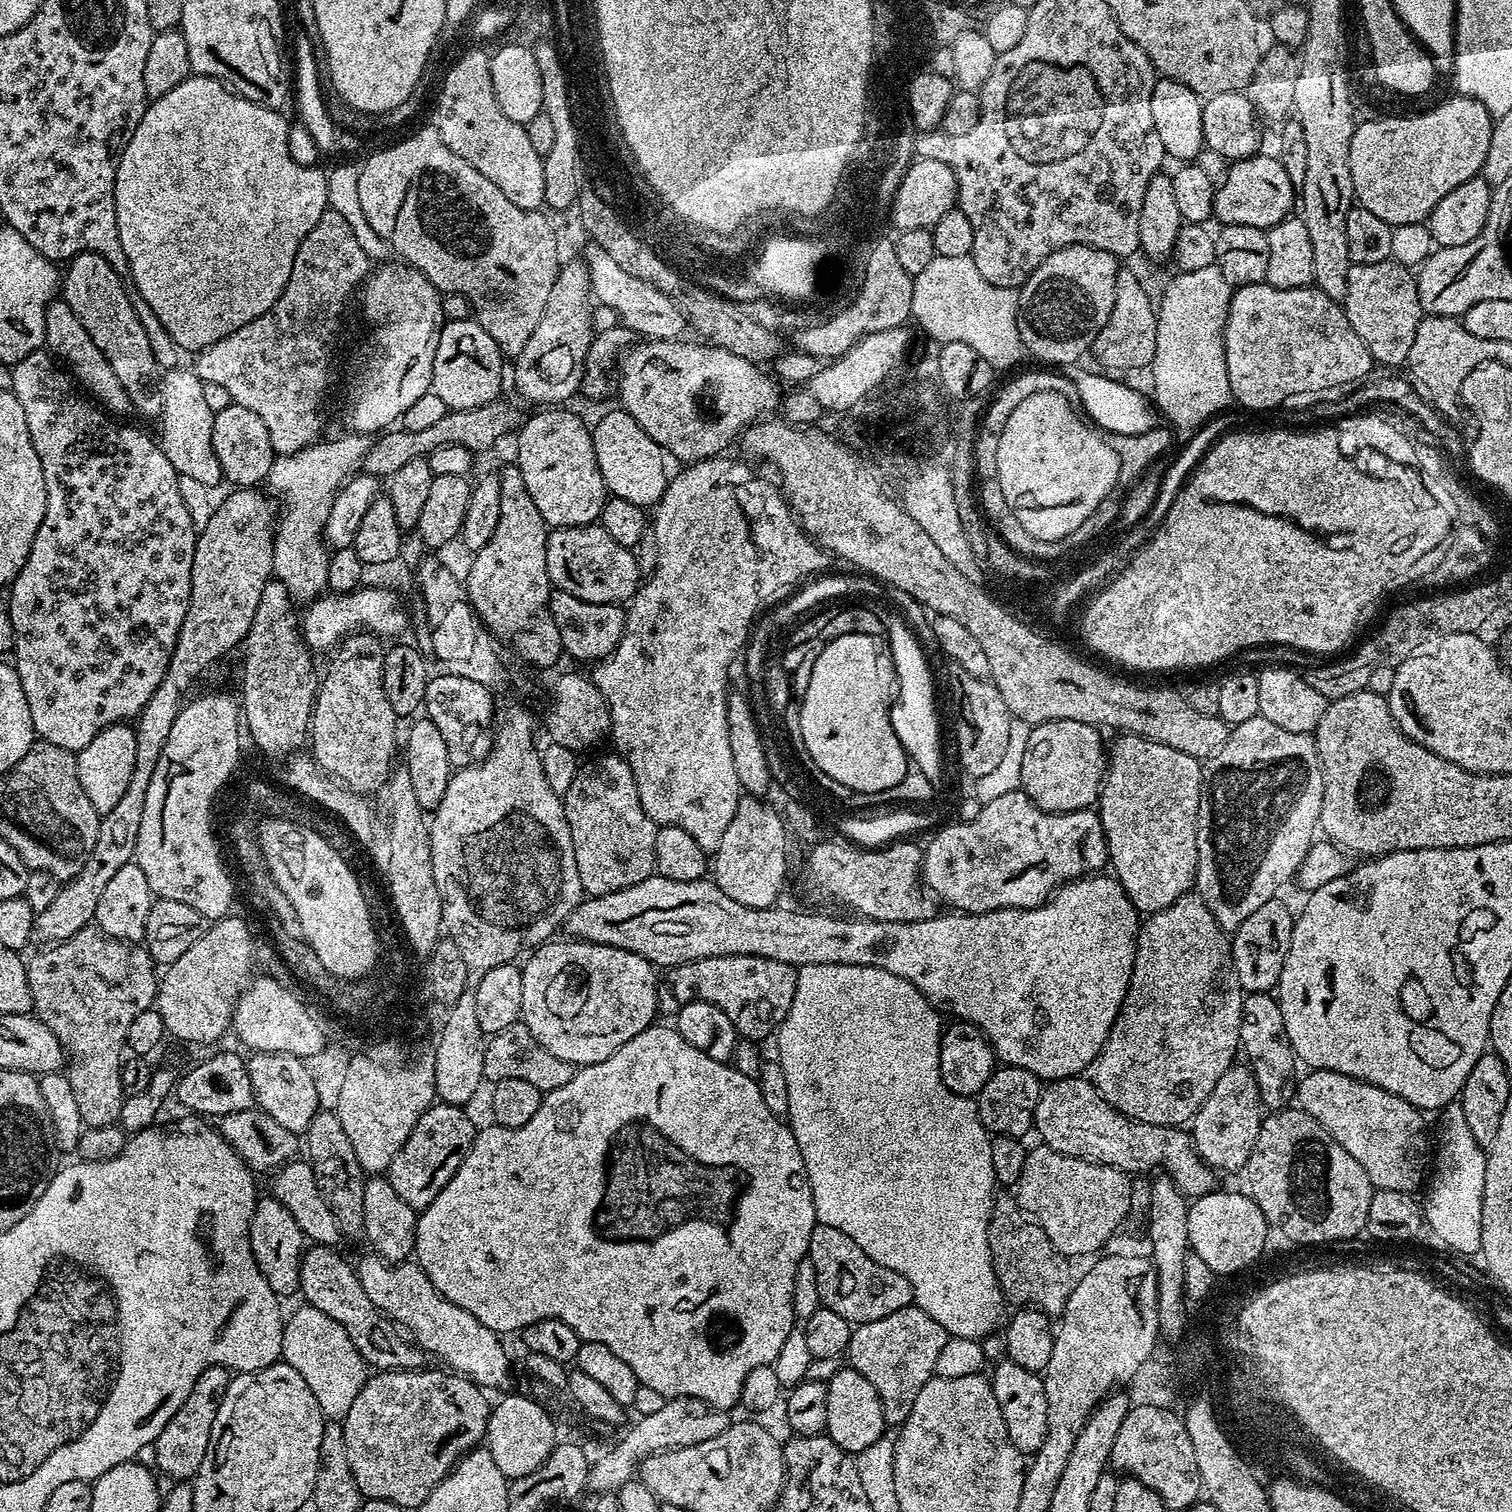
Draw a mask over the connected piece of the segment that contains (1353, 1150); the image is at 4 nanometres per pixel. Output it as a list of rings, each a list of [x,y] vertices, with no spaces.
[[[1317,1068],[1307,1074],[1309,1076],[1301,1075],[1296,1085],[1294,1100],[1300,1109],[1320,1123],[1326,1134],[1330,1134],[1330,1138],[1334,1138],[1334,1142],[1338,1142],[1338,1146],[1342,1146],[1342,1150],[1346,1150],[1346,1154],[1350,1154],[1350,1158],[1354,1158],[1354,1162],[1358,1162],[1358,1166],[1366,1170],[1373,1189],[1415,1193],[1416,1187],[1425,1183],[1426,1169],[1430,1164],[1430,1136],[1429,1133],[1428,1136],[1424,1133],[1425,1113],[1410,1102],[1364,1080],[1355,1080],[1353,1076],[1325,1068]]]

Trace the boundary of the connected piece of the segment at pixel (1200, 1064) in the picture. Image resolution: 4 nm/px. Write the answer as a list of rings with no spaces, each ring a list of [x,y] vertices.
[[[1199,892],[1182,894],[1178,902],[1151,913],[1136,934],[1136,957],[1128,993],[1104,1049],[1096,1057],[1094,1083],[1102,1098],[1129,1120],[1187,1125],[1206,1098],[1210,1098],[1218,1078],[1237,1059],[1245,995],[1234,974],[1229,933],[1210,914],[1210,906],[1202,902]]]

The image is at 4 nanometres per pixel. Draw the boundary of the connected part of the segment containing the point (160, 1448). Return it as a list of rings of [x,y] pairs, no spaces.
[[[207,1367],[194,1382],[193,1389],[176,1411],[175,1417],[166,1424],[162,1434],[157,1438],[152,1450],[156,1454],[155,1467],[172,1477],[170,1479],[173,1481],[184,1482],[195,1477],[205,1457],[205,1452],[209,1448],[210,1430],[213,1429],[215,1415],[218,1414],[231,1377],[227,1368]]]

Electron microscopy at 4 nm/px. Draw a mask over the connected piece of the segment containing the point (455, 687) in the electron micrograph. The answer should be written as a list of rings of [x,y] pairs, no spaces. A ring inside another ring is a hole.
[[[449,674],[442,676],[433,675],[426,686],[424,695],[423,711],[427,719],[438,726],[442,733],[442,738],[446,741],[446,754],[450,754],[450,762],[453,769],[471,768],[473,764],[481,764],[487,756],[492,755],[494,747],[494,729],[498,724],[498,712],[496,716],[496,704],[492,701],[493,693],[484,685],[471,681],[468,678],[462,678]]]

